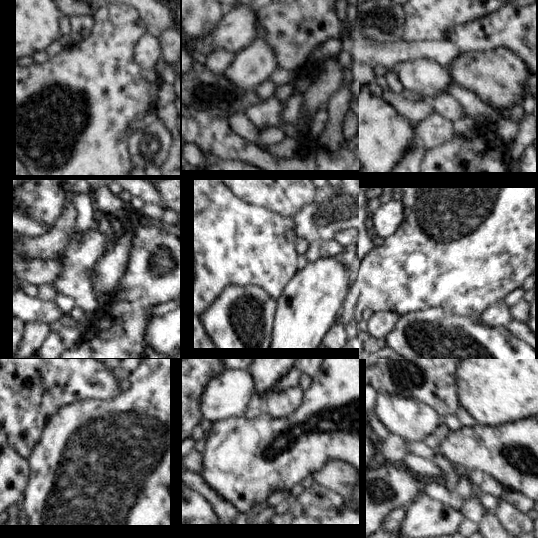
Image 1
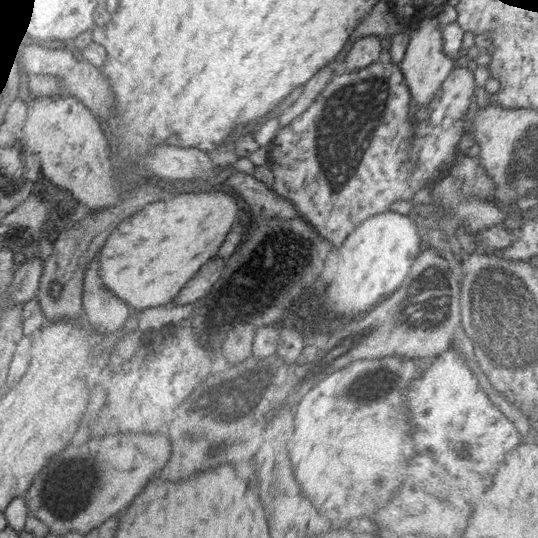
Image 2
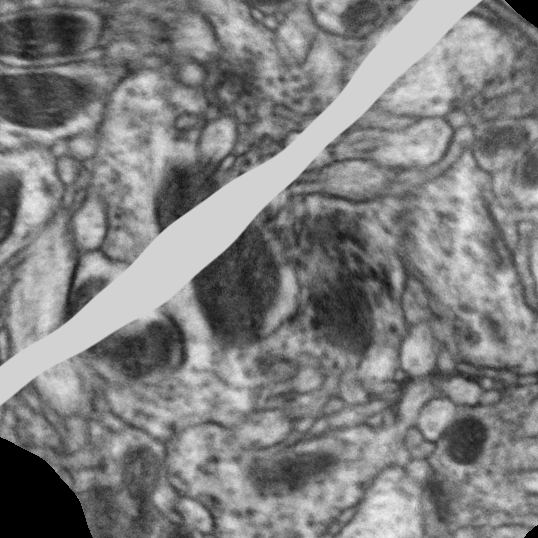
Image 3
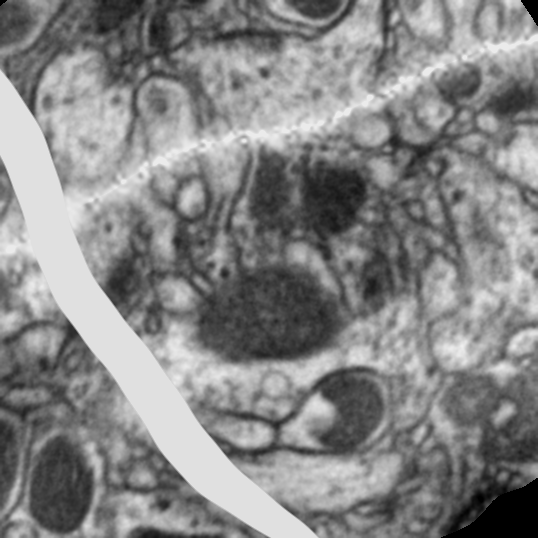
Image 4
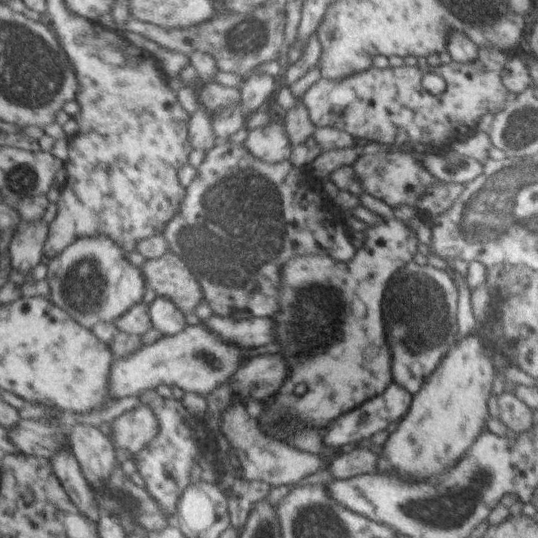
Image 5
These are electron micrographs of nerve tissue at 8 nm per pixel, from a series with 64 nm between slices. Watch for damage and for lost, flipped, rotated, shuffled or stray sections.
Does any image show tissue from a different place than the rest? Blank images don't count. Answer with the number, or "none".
2

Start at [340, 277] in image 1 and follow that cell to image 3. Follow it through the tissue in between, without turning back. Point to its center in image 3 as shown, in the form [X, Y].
[44, 273]

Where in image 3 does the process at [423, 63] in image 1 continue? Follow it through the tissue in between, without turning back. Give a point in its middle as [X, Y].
[408, 148]

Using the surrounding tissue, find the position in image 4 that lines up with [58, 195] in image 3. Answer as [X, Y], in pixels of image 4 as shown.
[171, 492]

